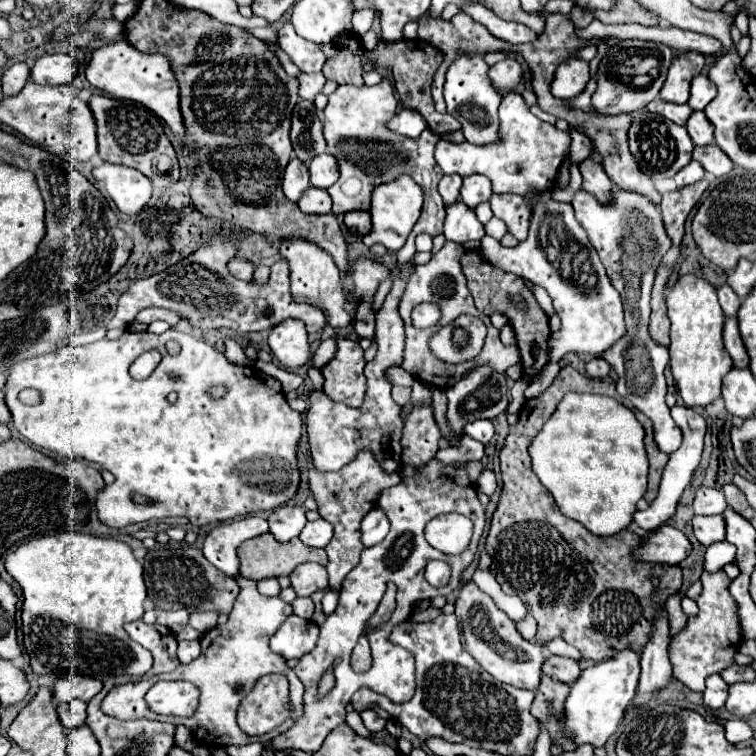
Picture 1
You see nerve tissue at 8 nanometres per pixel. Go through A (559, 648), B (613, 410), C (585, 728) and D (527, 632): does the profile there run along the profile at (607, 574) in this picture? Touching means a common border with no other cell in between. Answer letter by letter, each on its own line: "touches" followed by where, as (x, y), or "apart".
A: touches (566, 642)
B: touches (537, 475)
C: touches (617, 652)
D: touches (536, 624)

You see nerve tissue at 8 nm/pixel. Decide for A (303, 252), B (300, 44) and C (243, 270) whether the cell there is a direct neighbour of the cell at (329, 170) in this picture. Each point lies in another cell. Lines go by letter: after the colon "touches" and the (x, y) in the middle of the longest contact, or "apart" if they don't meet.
A: apart
B: apart
C: apart

